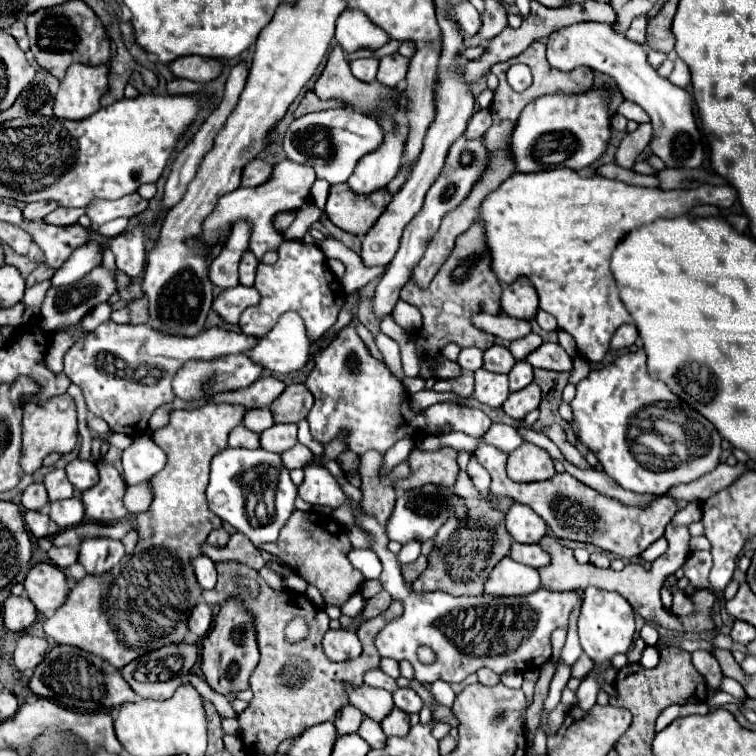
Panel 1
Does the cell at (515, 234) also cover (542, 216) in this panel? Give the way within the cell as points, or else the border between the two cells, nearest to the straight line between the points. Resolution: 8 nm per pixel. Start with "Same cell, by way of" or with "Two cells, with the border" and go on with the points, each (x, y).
Same cell, by way of (532, 231)

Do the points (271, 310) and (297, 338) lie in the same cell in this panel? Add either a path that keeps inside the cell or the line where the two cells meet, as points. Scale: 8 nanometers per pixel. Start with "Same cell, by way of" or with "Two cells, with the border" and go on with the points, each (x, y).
Two cells, with the border (259, 338), (266, 336), (270, 329), (274, 328), (274, 325), (280, 320), (282, 313), (293, 311), (303, 319), (306, 331), (313, 341)

